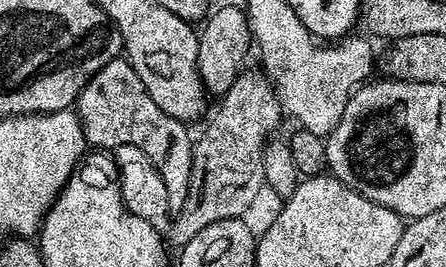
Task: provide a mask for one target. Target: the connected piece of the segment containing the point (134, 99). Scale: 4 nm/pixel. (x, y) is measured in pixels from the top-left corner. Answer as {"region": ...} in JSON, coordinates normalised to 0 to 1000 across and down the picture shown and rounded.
{"region":[[[262,221],[238,236],[211,285],[193,311],[193,326],[179,345],[175,367],[175,434],[188,476],[193,528],[200,547],[224,566],[251,566],[274,539],[300,539],[343,603],[352,637],[370,674],[372,700],[383,723],[383,779],[399,787],[408,760],[417,760],[417,730],[430,697],[430,551],[433,517],[422,517],[415,457],[390,446],[336,371],[327,326],[318,326],[318,296],[300,266],[300,251],[285,221]]]}

